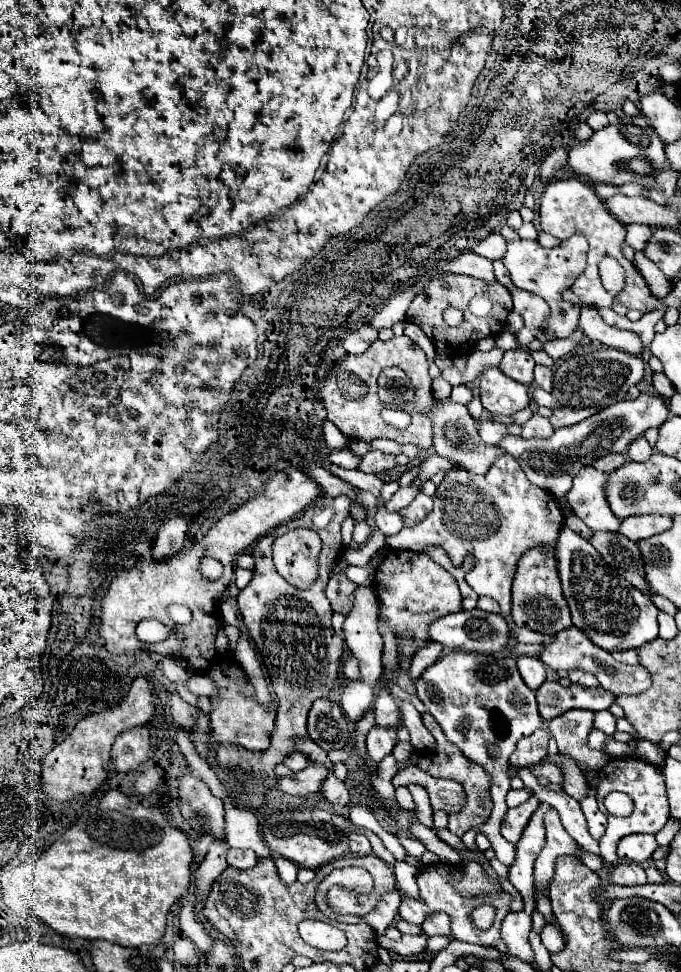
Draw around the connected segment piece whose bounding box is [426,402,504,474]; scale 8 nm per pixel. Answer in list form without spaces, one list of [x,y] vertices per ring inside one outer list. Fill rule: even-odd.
[[[442,402],[442,404],[434,404],[430,408],[430,412],[426,414],[432,420],[432,430],[434,430],[434,450],[440,456],[448,456],[450,460],[456,460],[460,464],[460,468],[482,474],[486,472],[498,456],[502,456],[504,452],[500,452],[498,446],[488,446],[480,440],[478,436],[478,424],[472,420],[472,416],[468,414],[466,406],[456,404],[456,402]]]

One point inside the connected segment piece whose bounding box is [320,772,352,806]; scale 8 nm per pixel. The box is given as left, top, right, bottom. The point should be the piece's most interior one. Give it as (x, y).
(334, 791)

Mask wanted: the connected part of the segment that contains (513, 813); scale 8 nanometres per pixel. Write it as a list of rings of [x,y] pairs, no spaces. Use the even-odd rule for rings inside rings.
[[[528,798],[524,804],[516,806],[516,808],[510,808],[502,820],[502,836],[512,842],[512,844],[518,844],[524,828],[528,826],[528,820],[532,818],[532,814],[536,812],[538,808],[538,800],[536,798]]]

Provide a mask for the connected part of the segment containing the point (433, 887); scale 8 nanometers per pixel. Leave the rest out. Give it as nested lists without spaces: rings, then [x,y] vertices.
[[[432,864],[432,866],[424,866],[418,874],[418,886],[420,886],[420,898],[416,900],[408,900],[408,898],[402,898],[402,904],[400,904],[400,918],[412,922],[412,924],[422,924],[428,916],[436,914],[436,912],[446,912],[450,914],[452,918],[452,934],[456,936],[456,940],[462,940],[462,942],[472,942],[472,944],[482,944],[482,946],[490,946],[490,948],[496,948],[500,954],[506,954],[508,952],[508,946],[506,942],[502,940],[500,936],[500,924],[504,920],[504,916],[510,912],[510,902],[512,902],[512,896],[506,892],[506,890],[498,890],[496,892],[496,920],[494,920],[494,926],[490,930],[478,930],[472,922],[470,922],[470,910],[476,908],[476,904],[486,904],[486,902],[492,902],[492,894],[480,894],[480,896],[474,896],[474,898],[466,898],[462,896],[456,888],[454,888],[454,882],[456,880],[462,880],[464,876],[464,870],[456,868],[456,866],[450,866],[450,864]]]

